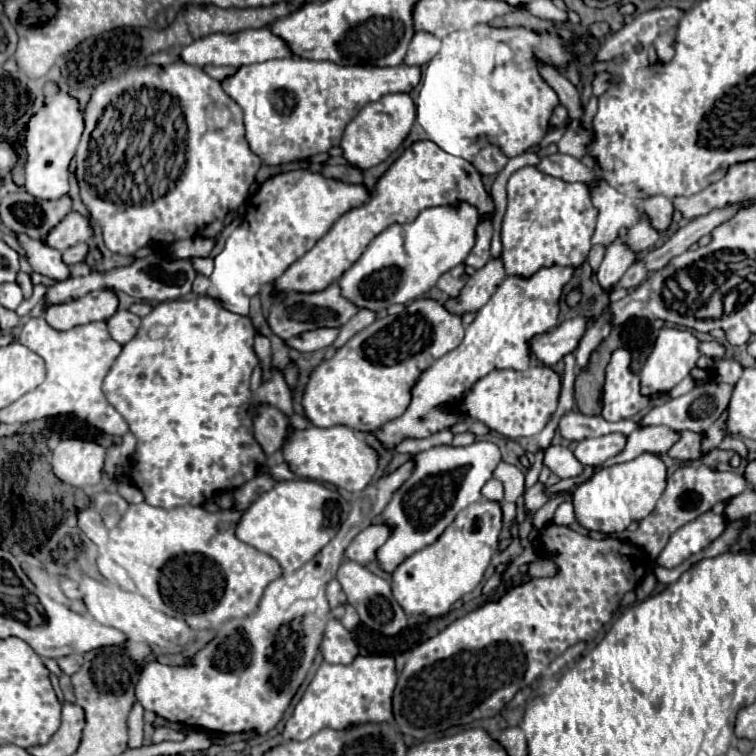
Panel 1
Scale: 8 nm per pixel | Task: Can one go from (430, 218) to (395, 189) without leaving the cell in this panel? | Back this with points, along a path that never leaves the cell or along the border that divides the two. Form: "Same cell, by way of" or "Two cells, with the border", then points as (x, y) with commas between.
Two cells, with the border (357, 261), (363, 254), (363, 251), (367, 249), (367, 245), (381, 231), (387, 229), (389, 225), (413, 222), (421, 211), (432, 206), (454, 204)

